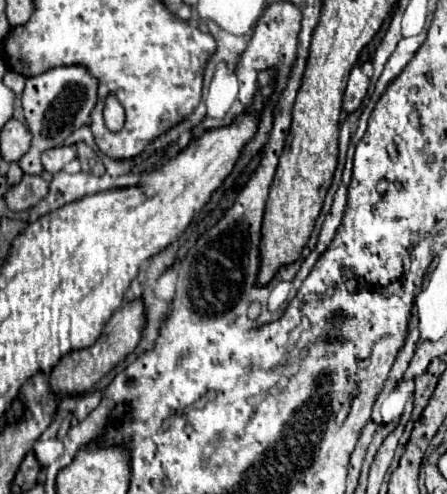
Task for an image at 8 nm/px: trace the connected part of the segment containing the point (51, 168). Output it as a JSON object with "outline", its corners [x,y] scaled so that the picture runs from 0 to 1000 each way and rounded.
{"outline":[[[141,294],[141,298],[119,298],[92,310],[92,330],[110,350],[128,350],[136,346],[150,330],[159,330],[172,318],[168,298],[159,294]]]}

